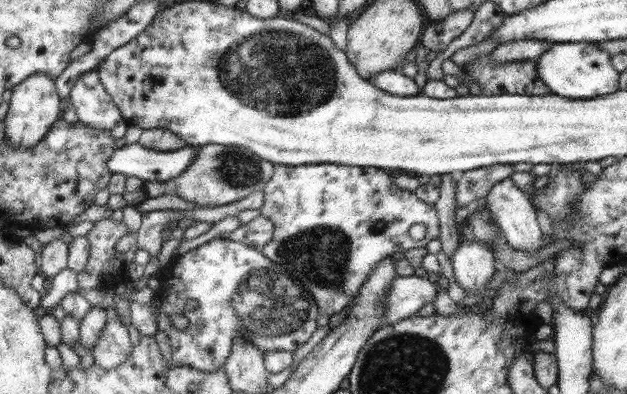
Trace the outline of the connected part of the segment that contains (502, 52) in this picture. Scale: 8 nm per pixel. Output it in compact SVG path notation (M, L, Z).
M511 40L505 44L499 44L493 52L491 52L491 60L501 64L501 62L517 62L517 60L537 60L541 58L543 52L547 52L551 48L549 42L543 40Z

